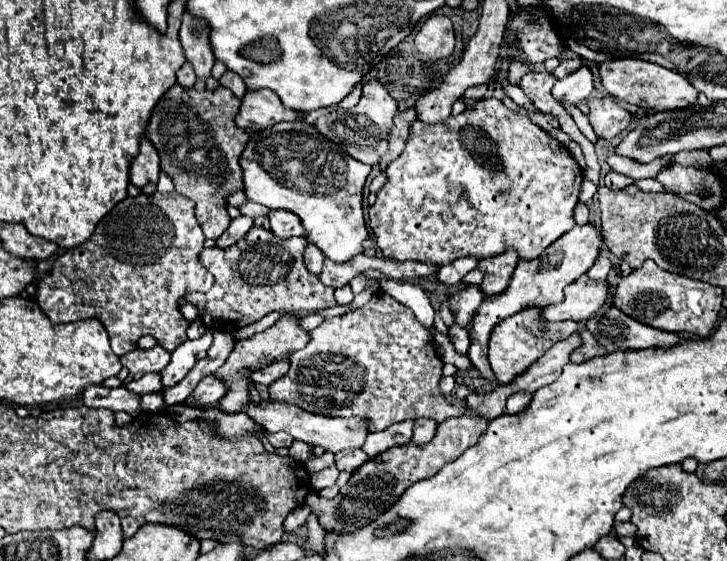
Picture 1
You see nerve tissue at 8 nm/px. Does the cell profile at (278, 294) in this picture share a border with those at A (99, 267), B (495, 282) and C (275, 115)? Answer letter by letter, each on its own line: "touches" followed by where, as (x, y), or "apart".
A: touches (207, 270)
B: apart
C: apart

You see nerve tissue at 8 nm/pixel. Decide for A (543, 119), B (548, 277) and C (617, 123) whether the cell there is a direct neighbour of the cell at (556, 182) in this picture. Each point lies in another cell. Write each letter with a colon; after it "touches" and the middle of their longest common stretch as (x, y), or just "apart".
A: touches (537, 125)
B: touches (548, 246)
C: apart

